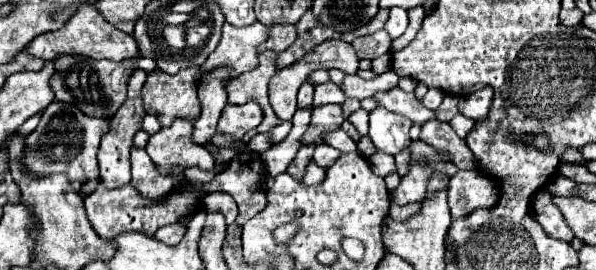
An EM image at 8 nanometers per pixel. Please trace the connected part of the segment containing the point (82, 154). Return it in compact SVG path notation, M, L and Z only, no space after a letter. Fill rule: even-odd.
M52 102L44 110L38 128L26 136L26 158L22 158L22 162L28 172L34 172L38 176L64 172L70 178L74 190L86 196L94 192L100 182L96 154L98 154L100 138L106 132L108 132L108 120L90 118L82 114L82 110L66 102Z

